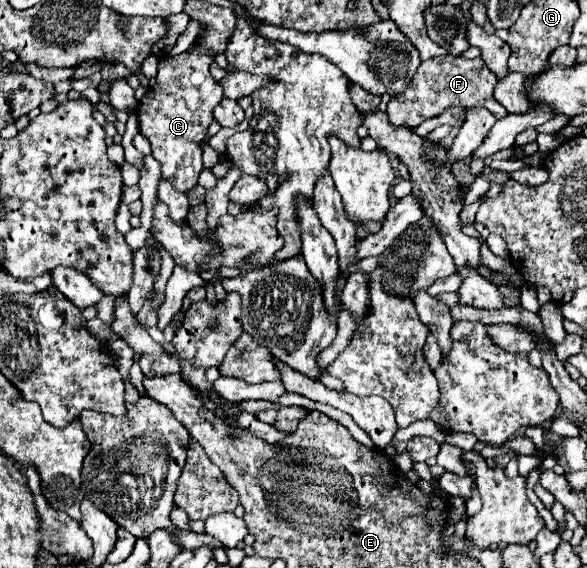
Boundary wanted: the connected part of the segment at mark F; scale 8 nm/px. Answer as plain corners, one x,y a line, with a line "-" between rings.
442,56
442,58
430,58
422,62
414,74
414,80
406,86
406,90
388,102
388,120
394,126
402,128
416,128
426,118
442,114
450,106
460,108
474,108
482,106
484,100
492,98
494,86
498,78
486,68
484,60
474,58
454,58
454,56

